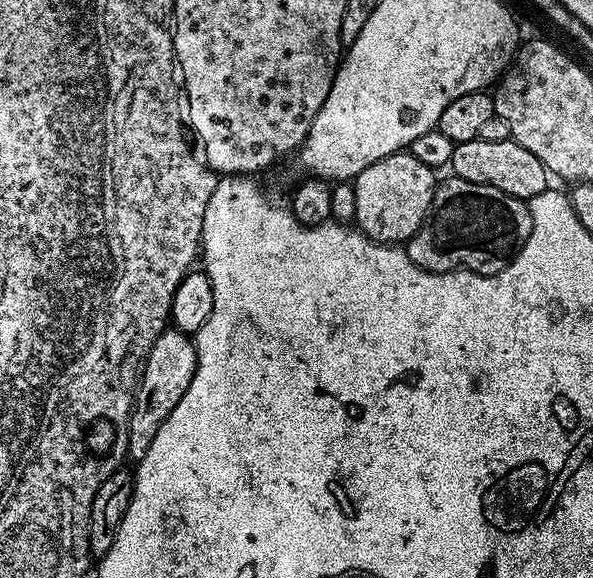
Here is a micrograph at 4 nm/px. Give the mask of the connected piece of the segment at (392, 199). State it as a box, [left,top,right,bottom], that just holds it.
[353,152,437,244]

